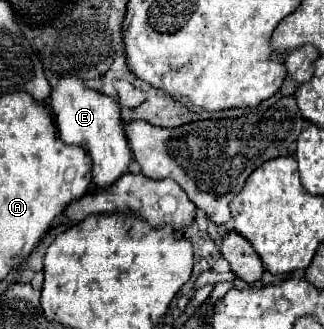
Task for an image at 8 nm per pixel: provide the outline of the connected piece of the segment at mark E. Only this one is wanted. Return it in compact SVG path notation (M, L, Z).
M65 76L53 88L51 108L55 114L59 138L65 144L75 144L75 146L81 146L89 152L91 162L93 162L93 168L91 168L93 188L109 188L115 180L119 180L123 174L129 172L129 164L133 162L133 154L127 146L119 106L113 98L109 98L101 92L89 90L75 76Z

